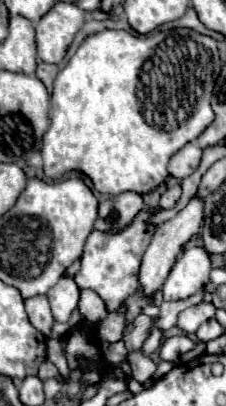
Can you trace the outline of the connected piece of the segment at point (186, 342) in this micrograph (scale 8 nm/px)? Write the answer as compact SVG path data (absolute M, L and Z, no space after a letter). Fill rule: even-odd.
M180 335L180 337L168 337L162 341L160 345L160 359L162 361L170 361L176 363L180 359L180 355L184 355L186 351L190 351L194 347L194 341L188 335Z

